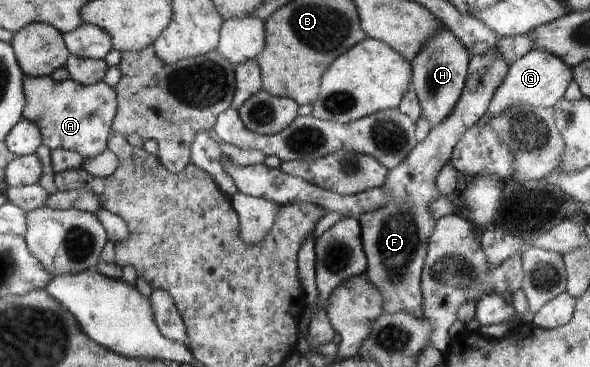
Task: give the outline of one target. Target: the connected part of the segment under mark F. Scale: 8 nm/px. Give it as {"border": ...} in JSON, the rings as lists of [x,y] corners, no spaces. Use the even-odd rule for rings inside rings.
{"border":[[[490,49],[490,53],[482,53],[481,56],[472,56],[469,61],[468,81],[465,84],[465,91],[461,94],[460,103],[453,109],[452,115],[442,121],[440,125],[432,127],[426,139],[417,143],[417,147],[409,153],[408,159],[398,164],[396,168],[389,170],[388,180],[383,187],[386,193],[390,193],[392,201],[380,209],[368,211],[357,218],[361,222],[361,233],[366,233],[366,253],[370,253],[370,273],[364,273],[366,278],[374,283],[381,290],[385,299],[385,313],[392,314],[404,311],[414,315],[416,319],[423,317],[422,311],[422,292],[421,292],[421,273],[424,260],[429,247],[429,240],[432,237],[437,220],[430,215],[428,205],[436,199],[440,199],[441,190],[438,189],[437,177],[441,169],[453,159],[454,148],[458,141],[465,136],[473,125],[483,122],[486,112],[489,111],[489,105],[496,95],[496,91],[505,81],[509,73],[508,63],[502,57],[502,53],[497,49]]]}

